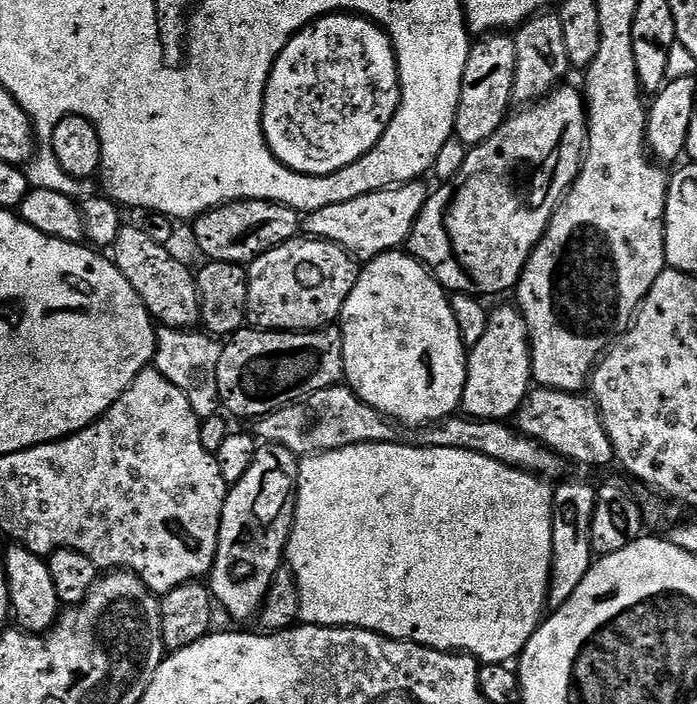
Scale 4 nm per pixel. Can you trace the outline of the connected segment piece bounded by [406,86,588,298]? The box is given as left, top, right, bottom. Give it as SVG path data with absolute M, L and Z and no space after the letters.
M561 86L550 95L545 96L543 100L537 100L535 104L520 110L520 113L509 115L504 125L486 142L468 148L468 157L466 162L462 162L462 170L450 182L450 186L440 186L440 189L433 191L428 197L428 202L418 222L414 222L414 230L408 236L406 245L407 251L415 260L419 260L425 268L431 272L432 276L443 286L449 293L467 292L475 294L480 298L489 298L495 292L511 293L516 285L520 283L520 275L524 273L526 262L530 258L532 251L538 246L538 242L546 234L546 230L552 221L552 215L560 207L560 201L568 195L568 189L576 181L576 176L580 172L580 166L584 163L584 153L588 146L588 110L586 101L582 95L581 89L567 88Z

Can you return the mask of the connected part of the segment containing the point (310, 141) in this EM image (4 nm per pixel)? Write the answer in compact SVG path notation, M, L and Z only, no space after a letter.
M333 13L313 21L302 31L293 36L290 43L283 48L282 54L275 60L271 70L271 76L267 80L267 88L264 91L263 102L263 134L270 146L271 152L278 158L282 156L286 165L292 164L295 172L302 173L308 170L308 176L325 176L326 174L340 172L348 165L352 165L360 157L374 148L381 140L382 134L393 120L394 114L400 106L400 75L397 74L397 60L392 40L385 34L380 25L373 23L367 17L360 17L349 13Z

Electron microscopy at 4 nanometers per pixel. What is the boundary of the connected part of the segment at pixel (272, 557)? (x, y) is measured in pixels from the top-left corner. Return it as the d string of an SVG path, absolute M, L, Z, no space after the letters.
M277 444L257 447L256 457L237 484L228 489L222 506L222 522L216 561L210 573L210 589L215 603L236 620L248 620L265 605L275 572L285 563L288 535L296 513L300 482L300 460Z

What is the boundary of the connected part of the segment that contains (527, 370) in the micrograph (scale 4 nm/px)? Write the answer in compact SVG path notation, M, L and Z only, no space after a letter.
M504 304L501 308L496 309L493 307L489 311L486 334L482 334L482 339L468 352L468 373L466 374L464 393L460 399L460 408L463 415L470 416L474 420L511 421L524 404L534 384L532 341L528 338L528 327L524 321L524 313L520 311L519 307L509 304Z

